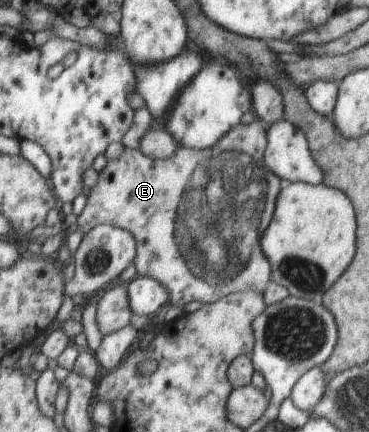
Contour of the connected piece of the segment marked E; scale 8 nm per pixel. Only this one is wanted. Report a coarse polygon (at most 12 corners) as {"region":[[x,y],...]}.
{"region":[[266,123],[107,159],[77,218],[127,230],[175,311],[264,293]]}

